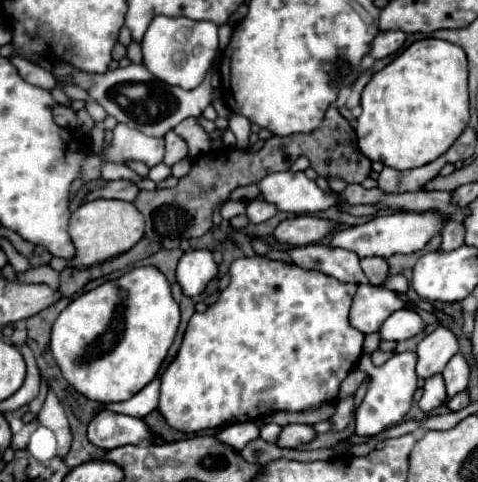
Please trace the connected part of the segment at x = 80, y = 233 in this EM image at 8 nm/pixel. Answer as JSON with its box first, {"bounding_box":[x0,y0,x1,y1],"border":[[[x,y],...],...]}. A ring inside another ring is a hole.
{"bounding_box":[49,200,143,272],"border":[[[93,200],[87,204],[81,204],[73,214],[69,222],[69,236],[77,248],[75,258],[61,260],[51,258],[49,266],[57,272],[61,272],[67,266],[73,268],[87,268],[93,264],[101,264],[109,258],[115,258],[127,250],[131,250],[141,238],[143,238],[143,216],[137,212],[137,208],[131,202],[123,200]]]}

